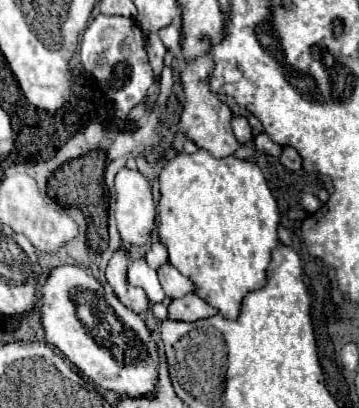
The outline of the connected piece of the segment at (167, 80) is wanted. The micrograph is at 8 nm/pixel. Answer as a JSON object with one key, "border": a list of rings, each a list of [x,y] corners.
{"border":[[[163,67],[159,105],[165,105],[165,103],[167,103],[167,97],[169,97],[169,93],[171,93],[171,85],[173,85],[173,71],[171,71],[171,67]]]}

